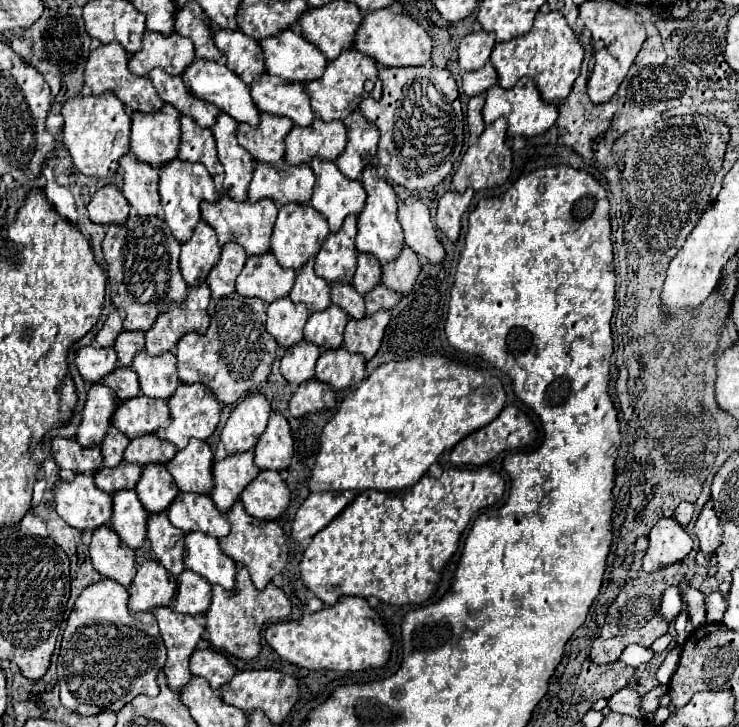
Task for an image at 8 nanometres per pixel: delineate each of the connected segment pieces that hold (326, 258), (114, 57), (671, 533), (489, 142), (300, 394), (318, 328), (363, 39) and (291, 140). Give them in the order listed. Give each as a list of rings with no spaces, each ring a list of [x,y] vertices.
[[[346,218],[344,226],[336,234],[328,234],[324,246],[314,258],[316,274],[328,282],[352,282],[356,270],[358,250],[354,246],[356,218]]]
[[[118,42],[100,44],[88,56],[86,70],[84,70],[84,82],[86,82],[86,86],[92,88],[92,94],[102,94],[106,90],[112,90],[124,102],[124,106],[128,106],[130,110],[140,110],[140,112],[154,112],[154,110],[158,110],[164,102],[158,98],[158,94],[156,94],[150,78],[148,76],[136,76],[136,74],[128,72],[126,62],[128,62],[126,50]]]
[[[660,518],[650,530],[648,542],[648,550],[642,558],[642,568],[646,572],[680,562],[692,550],[690,534],[674,518]]]
[[[500,118],[494,124],[486,126],[486,130],[478,138],[478,142],[472,144],[466,150],[466,154],[464,154],[458,170],[452,176],[452,186],[458,192],[464,192],[466,186],[472,186],[476,192],[490,190],[490,188],[502,186],[508,180],[510,170],[512,170],[512,150],[510,150],[508,142],[506,142],[506,120]]]
[[[310,378],[308,382],[302,382],[290,400],[290,414],[292,416],[304,416],[310,412],[318,412],[322,408],[332,408],[336,404],[336,394],[332,386]]]
[[[330,304],[328,310],[310,314],[304,326],[304,338],[314,342],[322,350],[340,348],[346,322],[348,314],[344,314],[344,310],[340,310],[336,304]]]
[[[380,8],[368,12],[360,22],[354,38],[354,48],[362,54],[370,54],[382,66],[422,66],[430,60],[432,40],[414,18],[406,14],[394,14],[390,8]]]
[[[316,116],[312,126],[294,126],[286,138],[286,162],[302,164],[312,156],[336,160],[346,146],[346,128],[342,122],[324,122]]]

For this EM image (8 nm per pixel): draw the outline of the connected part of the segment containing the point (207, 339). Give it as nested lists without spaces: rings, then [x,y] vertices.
[[[232,292],[220,298],[216,312],[210,318],[210,326],[204,334],[184,334],[176,344],[176,358],[178,358],[178,376],[182,382],[202,382],[208,386],[222,404],[234,404],[244,398],[248,392],[256,392],[258,386],[268,378],[270,366],[276,354],[276,340],[266,332],[266,304],[260,298],[240,298],[240,294]]]

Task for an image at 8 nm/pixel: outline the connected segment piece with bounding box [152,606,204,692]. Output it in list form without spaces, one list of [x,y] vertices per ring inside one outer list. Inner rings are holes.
[[[156,606],[152,608],[152,614],[158,620],[160,634],[168,650],[168,658],[164,664],[168,686],[180,692],[190,682],[188,658],[198,646],[204,634],[204,626],[200,626],[194,616],[176,614],[168,606]]]

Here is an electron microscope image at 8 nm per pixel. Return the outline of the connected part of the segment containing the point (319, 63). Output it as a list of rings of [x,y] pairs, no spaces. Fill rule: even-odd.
[[[280,30],[280,34],[274,34],[260,44],[266,58],[266,70],[288,82],[316,80],[326,68],[324,54],[292,30]]]

